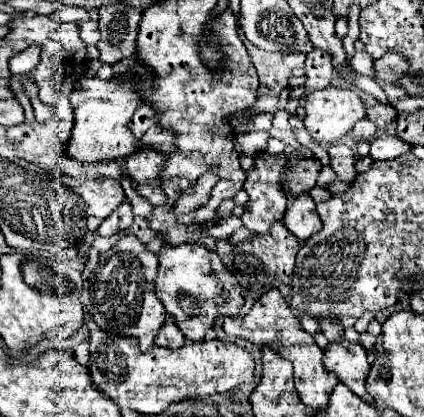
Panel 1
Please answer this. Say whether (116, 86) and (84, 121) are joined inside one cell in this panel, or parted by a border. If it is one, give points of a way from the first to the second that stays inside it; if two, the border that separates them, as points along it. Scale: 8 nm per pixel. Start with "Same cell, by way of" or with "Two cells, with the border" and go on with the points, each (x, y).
Same cell, by way of (115, 108), (85, 125)

